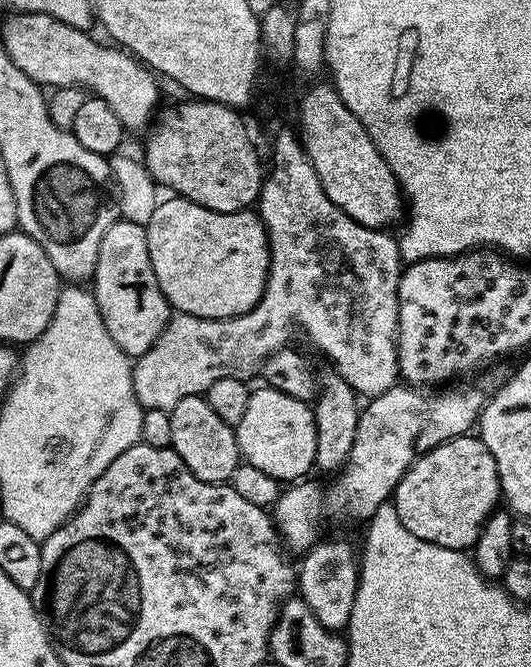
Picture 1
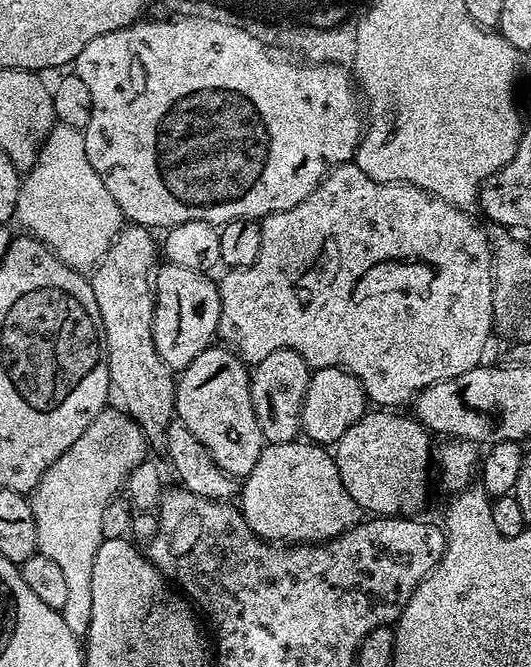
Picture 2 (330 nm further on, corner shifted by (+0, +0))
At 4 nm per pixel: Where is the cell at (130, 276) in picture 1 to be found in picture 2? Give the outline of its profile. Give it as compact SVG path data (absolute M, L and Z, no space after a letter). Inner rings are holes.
M161 263L154 272L154 291L156 305L154 306L154 346L158 354L173 370L183 370L198 358L208 348L213 347L220 330L220 290L215 279L211 280L208 272L190 270L186 266Z

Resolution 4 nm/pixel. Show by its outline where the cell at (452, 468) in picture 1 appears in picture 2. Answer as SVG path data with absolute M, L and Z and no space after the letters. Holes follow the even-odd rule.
M368 410L364 417L334 445L334 455L338 474L342 474L342 486L354 498L357 509L368 511L368 514L375 514L377 517L402 516L415 513L415 508L420 508L428 500L428 463L431 465L434 460L434 444L430 439L430 433L419 420L411 415L399 416L396 410Z

